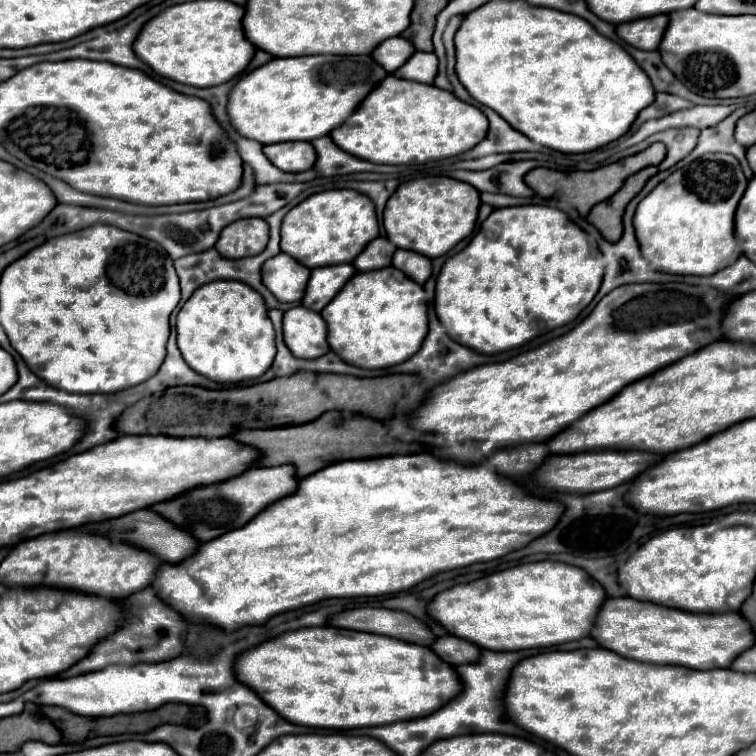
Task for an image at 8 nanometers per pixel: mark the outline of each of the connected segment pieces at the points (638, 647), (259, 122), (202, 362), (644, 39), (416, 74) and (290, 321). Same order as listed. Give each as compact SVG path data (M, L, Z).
M608 597L598 611L598 619L590 635L600 647L626 659L654 665L682 665L698 671L728 669L742 651L754 645L750 623L746 623L740 613L686 613L630 597Z
M310 55L272 59L242 75L228 93L226 113L232 127L262 145L309 141L342 125L386 71L370 55Z
M214 281L198 287L176 317L178 347L184 361L218 383L240 383L266 373L276 355L274 327L266 303L252 287L238 281Z
M654 15L616 25L616 35L636 49L656 51L666 27L668 27L668 15Z
M414 51L410 59L394 73L400 79L412 79L418 83L432 83L438 71L438 59L434 53Z
M304 305L292 307L284 313L284 341L288 349L302 359L316 359L330 351L326 341L326 321L320 313Z

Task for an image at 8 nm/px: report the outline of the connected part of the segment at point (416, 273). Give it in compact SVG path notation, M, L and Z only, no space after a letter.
M396 249L394 253L394 263L396 269L406 271L406 275L410 275L416 283L424 283L430 273L432 273L432 261L424 255L418 255L414 251L406 251L406 249Z

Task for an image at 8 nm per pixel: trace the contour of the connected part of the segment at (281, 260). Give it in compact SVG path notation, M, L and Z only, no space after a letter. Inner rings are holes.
M278 253L262 265L262 283L282 303L300 303L306 291L310 269L286 253Z

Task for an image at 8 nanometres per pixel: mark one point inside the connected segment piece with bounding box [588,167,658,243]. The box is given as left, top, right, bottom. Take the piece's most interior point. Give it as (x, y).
(607, 216)

